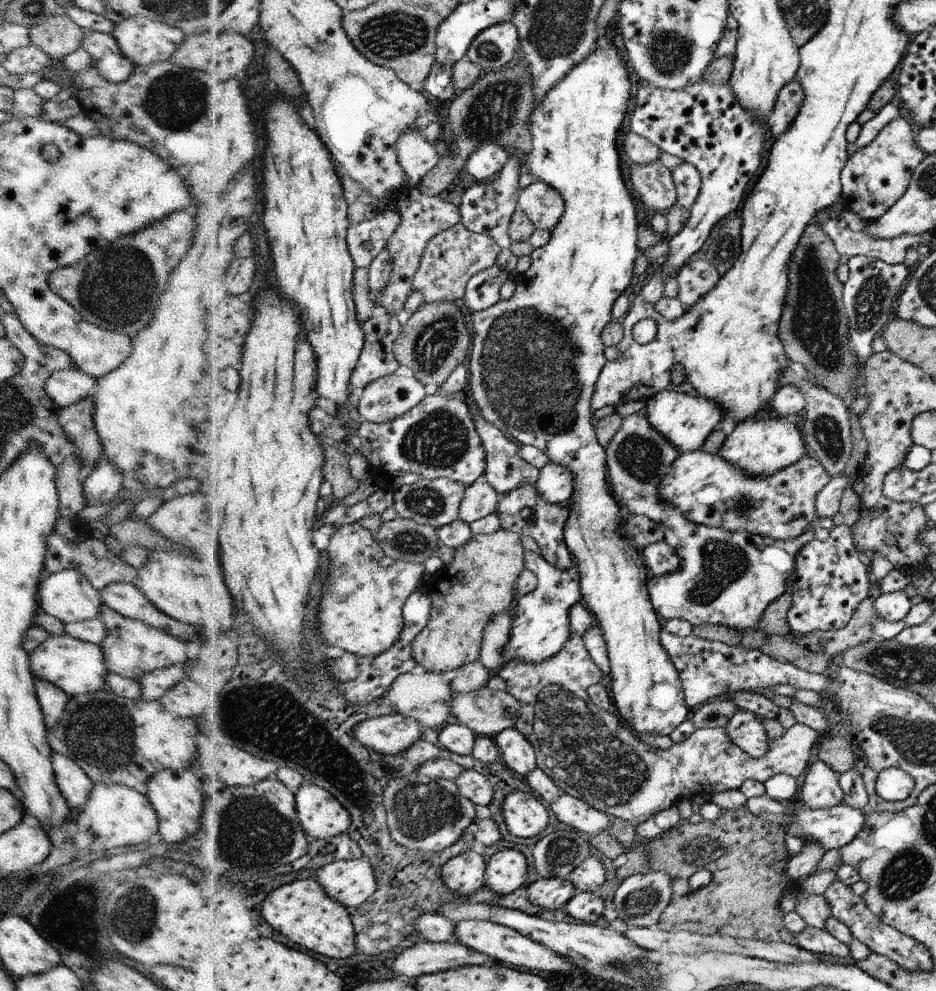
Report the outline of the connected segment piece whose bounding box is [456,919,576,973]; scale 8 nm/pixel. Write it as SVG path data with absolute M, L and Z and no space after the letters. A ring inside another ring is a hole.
M480 919L462 920L456 923L456 941L488 955L493 962L531 972L570 973L576 966L565 961L561 955L534 942L530 937L493 922Z

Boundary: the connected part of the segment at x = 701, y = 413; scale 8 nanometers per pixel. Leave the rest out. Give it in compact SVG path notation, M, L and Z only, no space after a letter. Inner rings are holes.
M663 391L646 402L643 412L648 416L654 430L658 430L673 446L676 446L681 454L697 450L707 443L708 436L719 428L726 418L724 408L720 408L720 404L704 396Z

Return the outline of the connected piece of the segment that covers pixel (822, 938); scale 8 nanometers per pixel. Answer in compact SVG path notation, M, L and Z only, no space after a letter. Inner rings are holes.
M807 926L802 932L794 935L794 940L796 940L795 946L804 948L804 950L813 954L826 954L828 956L838 956L838 958L846 958L850 955L850 948L826 930Z

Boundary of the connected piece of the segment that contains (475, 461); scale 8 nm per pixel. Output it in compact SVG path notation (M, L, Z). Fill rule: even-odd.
M435 393L406 416L386 423L365 421L359 428L358 442L361 452L378 468L388 482L398 480L400 488L423 479L450 478L472 485L484 477L487 452L482 437L476 434L475 420L456 396Z

